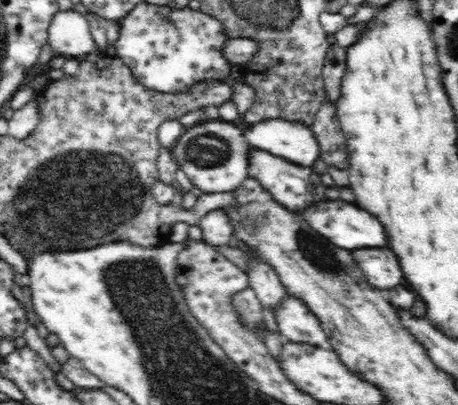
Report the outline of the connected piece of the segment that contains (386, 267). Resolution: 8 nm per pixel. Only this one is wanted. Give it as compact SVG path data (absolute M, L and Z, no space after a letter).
M355 249L351 251L355 262L359 263L365 278L371 281L371 285L379 289L391 289L395 285L401 285L403 271L399 267L399 261L391 249Z

